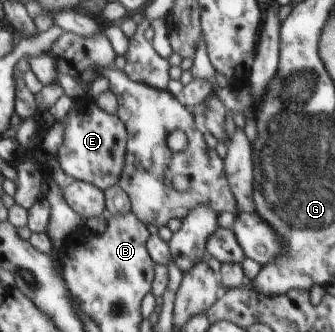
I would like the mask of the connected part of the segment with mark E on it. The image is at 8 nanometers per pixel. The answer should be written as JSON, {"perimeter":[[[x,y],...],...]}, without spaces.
{"perimeter":[[[88,94],[83,97],[76,97],[74,101],[76,104],[72,105],[61,121],[62,126],[64,126],[64,135],[56,158],[60,162],[62,170],[68,176],[72,176],[76,181],[89,182],[100,190],[105,191],[107,188],[116,185],[124,173],[128,136],[125,122],[121,119],[119,113],[112,114],[102,110],[97,105],[97,101],[93,100]]]}

